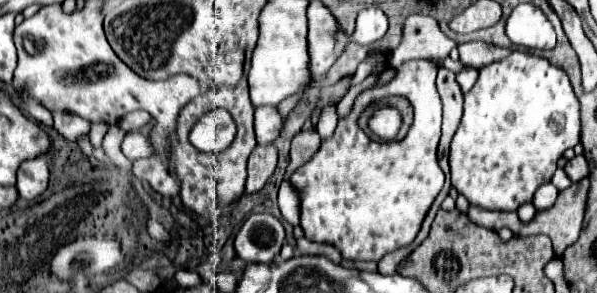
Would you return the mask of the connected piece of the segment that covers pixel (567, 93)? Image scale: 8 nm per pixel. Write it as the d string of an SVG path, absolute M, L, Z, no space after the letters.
M515 51L483 67L475 87L465 93L463 119L449 151L451 182L473 205L495 211L517 211L523 203L533 201L537 187L551 181L557 161L567 149L580 143L580 133L580 105L565 71L551 65L545 57Z

